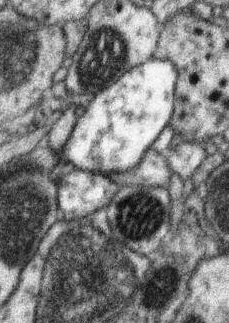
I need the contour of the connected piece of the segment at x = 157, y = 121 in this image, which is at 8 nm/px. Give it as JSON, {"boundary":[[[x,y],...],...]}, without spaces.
{"boundary":[[[151,58],[146,62],[143,62],[141,65],[133,67],[133,69],[128,69],[121,77],[118,77],[114,82],[109,83],[106,88],[103,90],[97,90],[93,92],[93,99],[89,102],[89,104],[85,108],[85,112],[83,115],[77,118],[73,131],[67,139],[67,143],[65,143],[65,147],[56,153],[56,156],[59,160],[63,159],[67,163],[71,163],[75,170],[85,170],[88,172],[93,172],[96,174],[108,175],[112,173],[122,174],[128,171],[131,171],[134,167],[139,165],[139,162],[143,159],[145,152],[151,149],[151,144],[157,137],[159,137],[159,133],[165,129],[165,126],[170,123],[170,119],[172,118],[174,112],[174,91],[175,84],[178,80],[178,69],[167,59],[157,59]]]}

